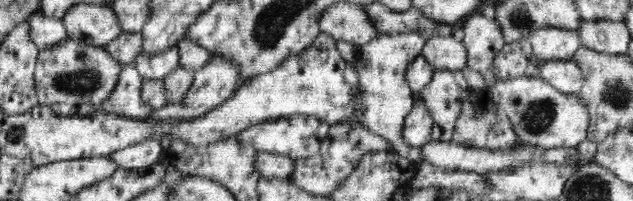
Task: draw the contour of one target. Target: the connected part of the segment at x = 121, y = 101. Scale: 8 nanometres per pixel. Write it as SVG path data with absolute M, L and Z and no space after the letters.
M133 64L123 65L116 85L112 89L110 97L102 103L101 109L128 118L136 118L140 121L148 119L148 115L154 109L141 98L140 89L143 80L136 66Z

